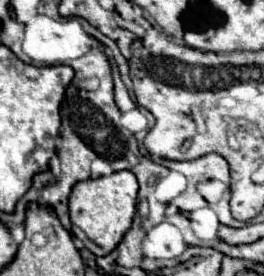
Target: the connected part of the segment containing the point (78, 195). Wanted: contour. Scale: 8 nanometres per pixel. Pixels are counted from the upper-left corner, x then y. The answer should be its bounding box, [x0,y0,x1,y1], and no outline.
[69,170,137,256]

